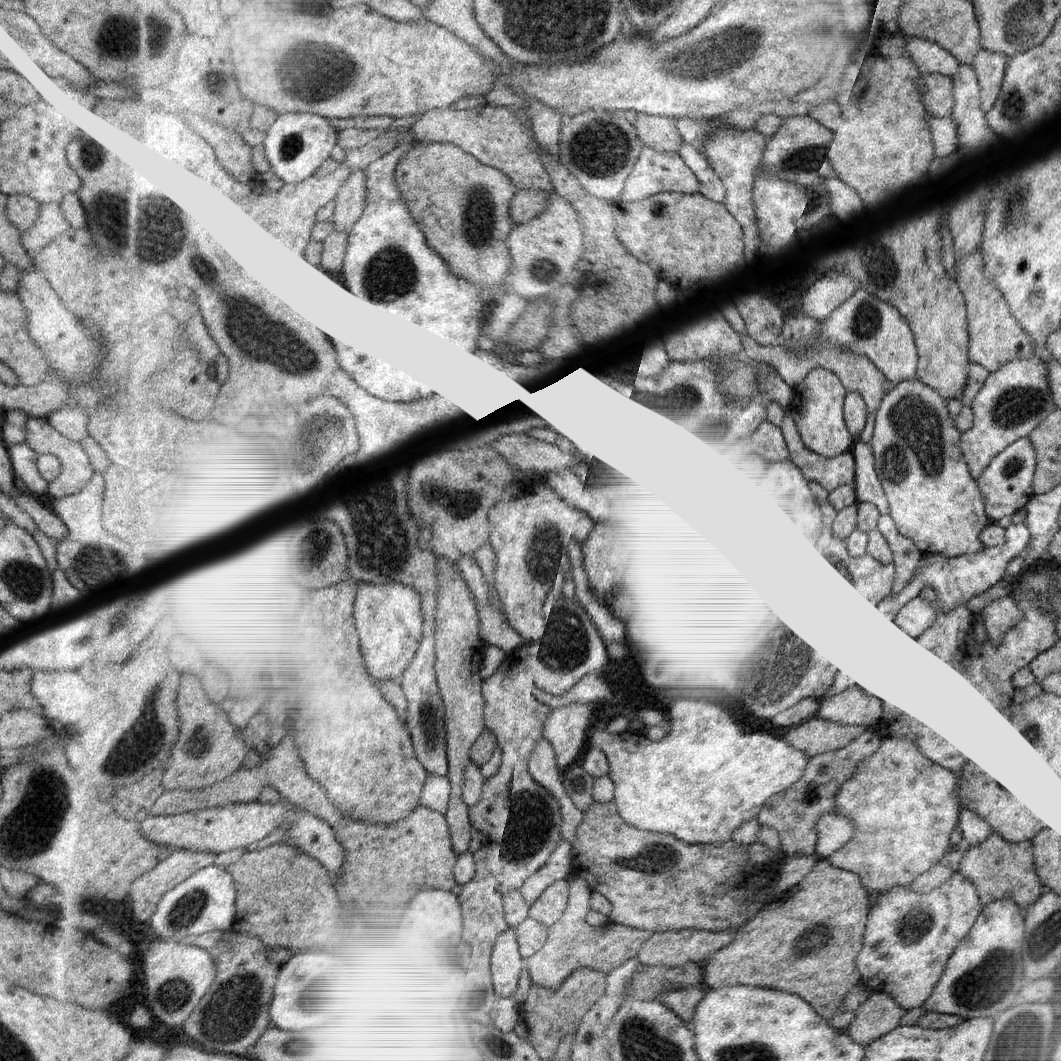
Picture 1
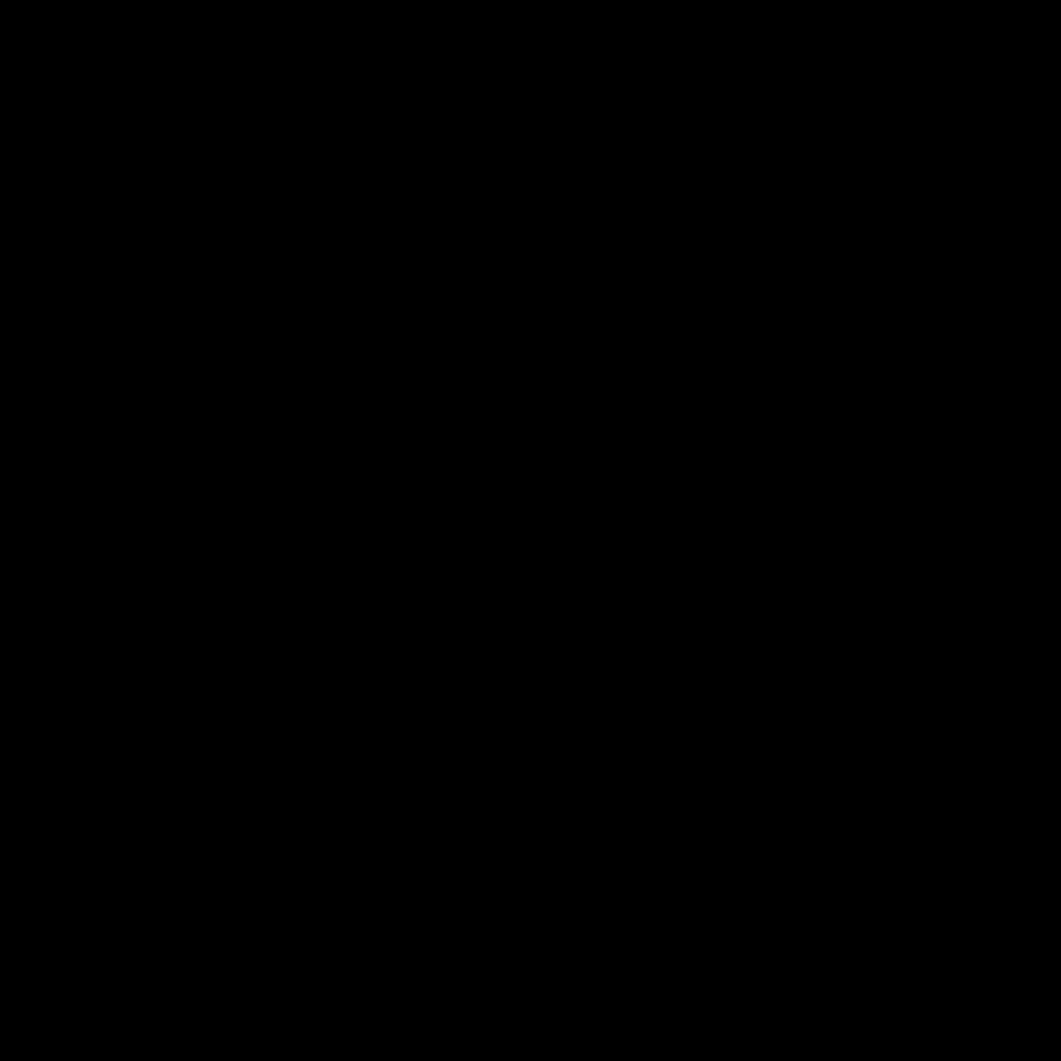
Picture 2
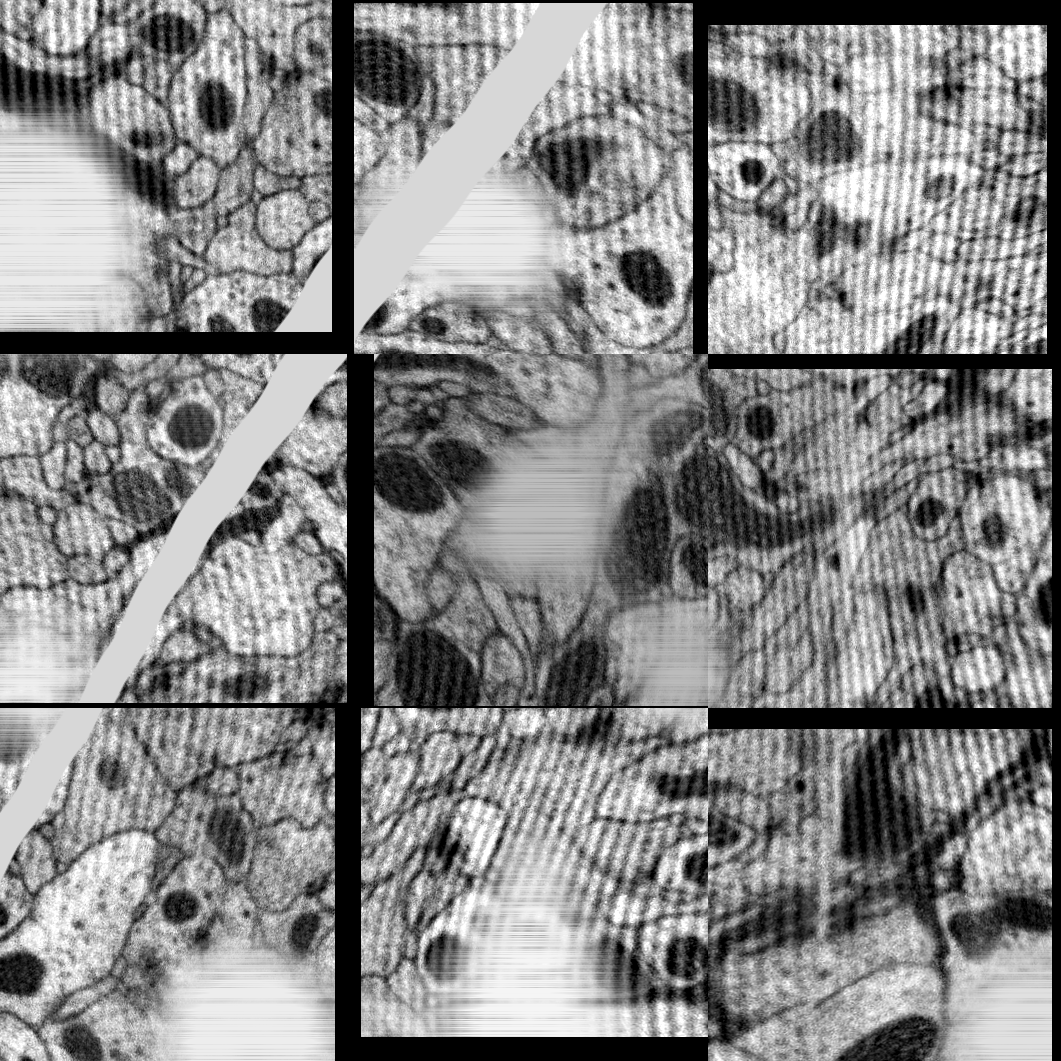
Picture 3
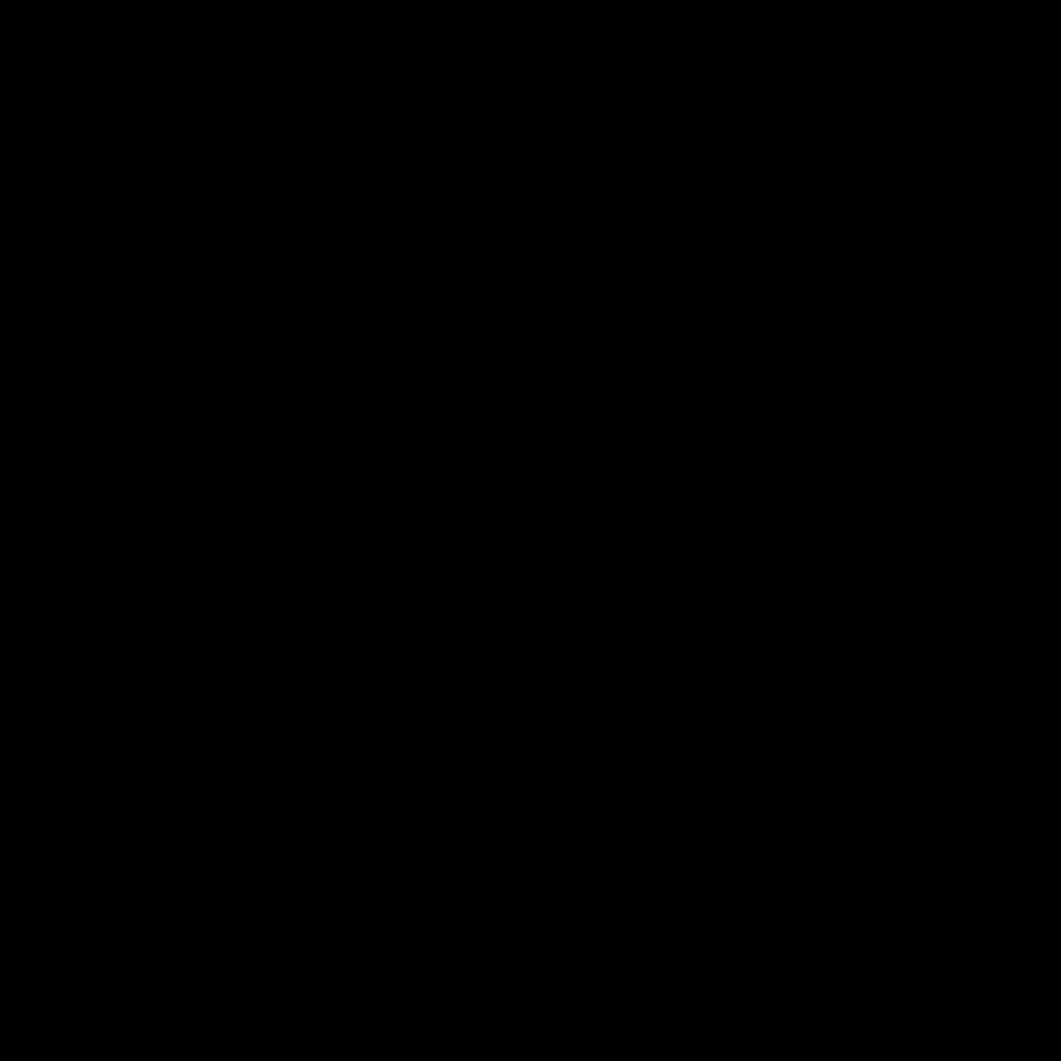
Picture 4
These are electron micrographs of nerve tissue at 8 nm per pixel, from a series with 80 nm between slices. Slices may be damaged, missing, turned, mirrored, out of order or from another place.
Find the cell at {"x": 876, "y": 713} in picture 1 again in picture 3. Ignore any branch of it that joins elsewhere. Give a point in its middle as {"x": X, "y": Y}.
{"x": 82, "y": 532}

